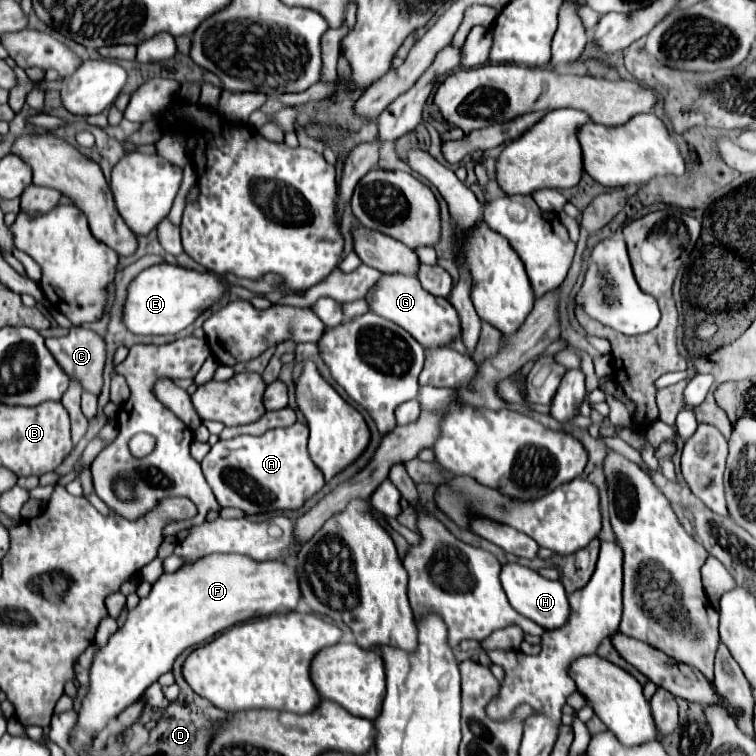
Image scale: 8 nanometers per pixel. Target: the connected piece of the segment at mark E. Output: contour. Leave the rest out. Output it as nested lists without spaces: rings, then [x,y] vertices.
[[[152,265],[136,275],[128,289],[122,309],[122,323],[134,335],[174,335],[194,323],[194,319],[214,305],[224,293],[224,285],[212,273],[196,273],[178,265]]]

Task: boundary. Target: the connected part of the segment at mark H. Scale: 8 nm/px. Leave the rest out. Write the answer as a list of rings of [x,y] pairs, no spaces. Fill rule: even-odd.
[[[508,563],[508,565],[502,567],[500,581],[502,581],[502,587],[504,587],[506,595],[508,595],[510,605],[522,617],[532,619],[534,623],[538,623],[544,629],[560,629],[568,621],[570,601],[568,601],[568,595],[564,591],[564,587],[560,585],[560,581],[544,579],[536,571],[532,571],[528,567],[522,567],[522,565],[516,565],[516,563]]]

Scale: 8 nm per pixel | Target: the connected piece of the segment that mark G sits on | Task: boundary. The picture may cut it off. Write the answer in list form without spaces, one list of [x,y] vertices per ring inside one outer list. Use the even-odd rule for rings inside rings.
[[[382,275],[382,279],[370,289],[366,301],[370,305],[370,311],[406,329],[424,349],[448,347],[462,333],[460,317],[456,309],[450,305],[450,301],[444,297],[432,297],[412,275]]]

